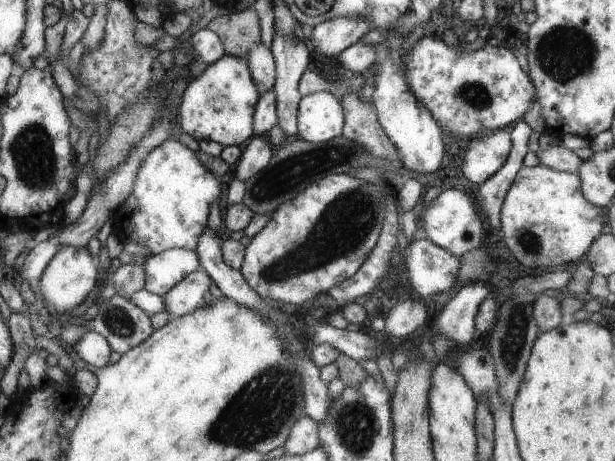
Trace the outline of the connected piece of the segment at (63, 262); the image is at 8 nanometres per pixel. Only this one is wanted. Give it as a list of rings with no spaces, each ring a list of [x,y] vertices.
[[[67,246],[61,248],[51,258],[51,261],[45,266],[43,273],[39,280],[39,295],[38,301],[44,299],[45,304],[53,307],[55,312],[61,317],[65,318],[69,312],[84,302],[84,299],[88,296],[88,293],[96,286],[97,270],[96,270],[96,258],[89,255],[88,250],[85,247],[73,247]]]

